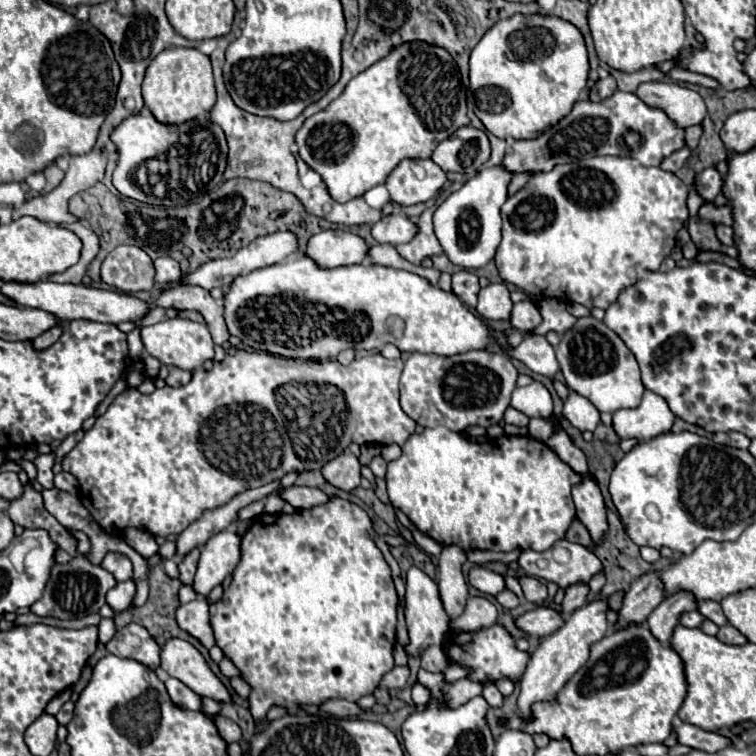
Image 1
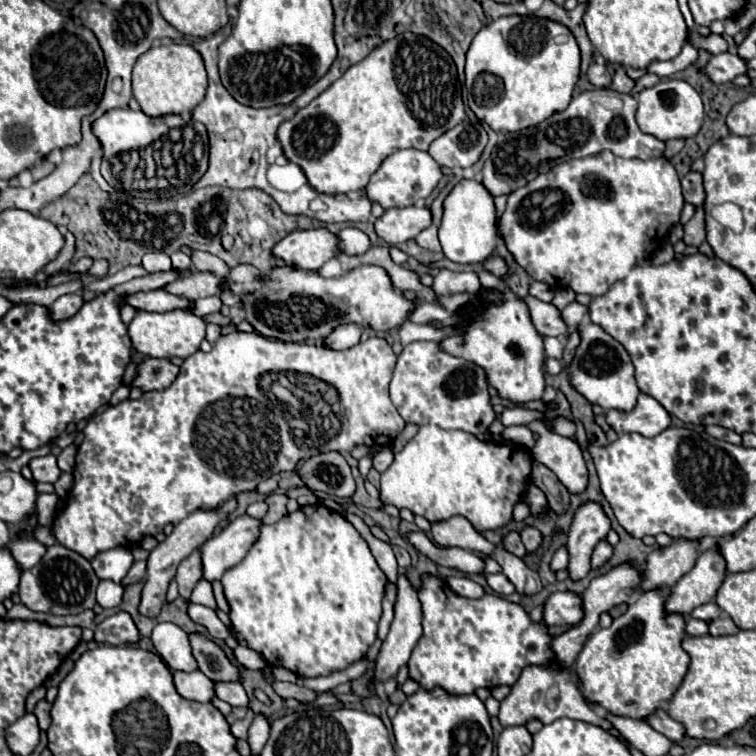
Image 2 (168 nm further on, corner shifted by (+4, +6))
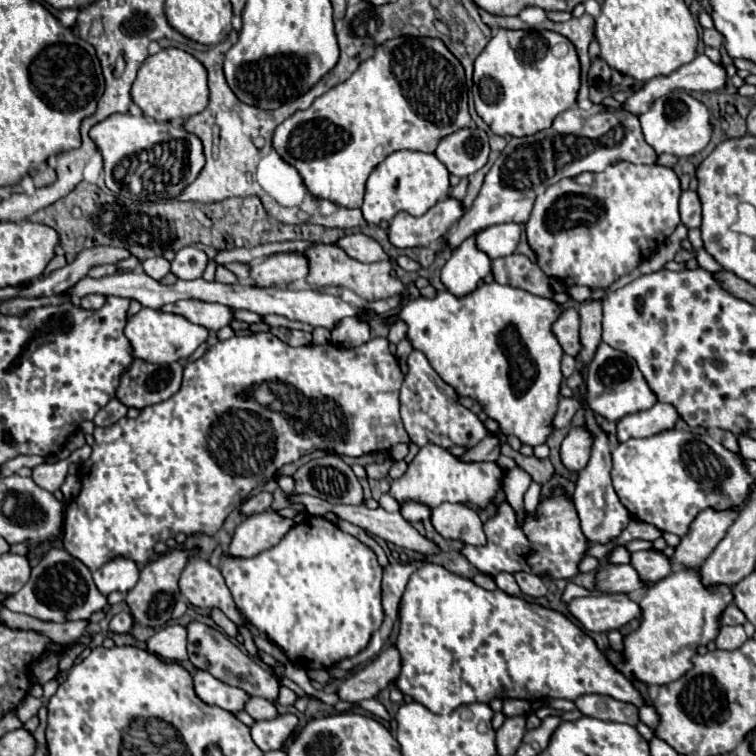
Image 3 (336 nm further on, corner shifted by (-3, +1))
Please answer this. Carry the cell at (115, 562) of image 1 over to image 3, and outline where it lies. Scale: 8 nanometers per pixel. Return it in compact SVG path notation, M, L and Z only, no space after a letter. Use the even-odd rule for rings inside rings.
M116 557L110 559L104 567L96 569L92 573L92 579L102 595L108 595L112 591L126 593L138 583L138 567L130 559Z

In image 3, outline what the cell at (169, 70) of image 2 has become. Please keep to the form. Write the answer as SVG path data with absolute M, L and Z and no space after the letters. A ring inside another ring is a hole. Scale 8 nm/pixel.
M162 49L156 55L150 55L138 69L136 81L132 83L132 101L142 109L144 115L156 121L188 119L208 105L208 83L206 69L202 63L186 51L180 49Z

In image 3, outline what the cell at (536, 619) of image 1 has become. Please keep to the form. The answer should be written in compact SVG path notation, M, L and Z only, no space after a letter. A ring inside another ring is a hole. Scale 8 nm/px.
M624 593L580 597L574 599L568 609L584 625L584 629L606 633L620 629L628 621L642 615L640 605Z

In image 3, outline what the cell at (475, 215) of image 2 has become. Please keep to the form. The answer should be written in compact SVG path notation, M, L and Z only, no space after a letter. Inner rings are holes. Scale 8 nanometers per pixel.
M474 237L466 239L442 267L442 283L456 297L472 293L478 283L490 273L490 259L486 253L476 249Z

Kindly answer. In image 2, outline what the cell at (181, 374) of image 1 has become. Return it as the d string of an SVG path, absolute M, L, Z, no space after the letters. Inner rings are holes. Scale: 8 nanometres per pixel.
M145 358L143 364L139 366L137 378L133 382L133 386L147 390L165 390L167 386L171 386L171 382L175 380L175 376L179 374L179 366L175 366L173 362L165 360L165 358Z

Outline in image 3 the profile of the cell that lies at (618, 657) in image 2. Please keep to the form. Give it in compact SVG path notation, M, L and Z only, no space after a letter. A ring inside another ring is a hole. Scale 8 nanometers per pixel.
M698 569L672 571L662 581L648 587L640 599L642 621L638 631L624 637L624 655L610 651L606 657L628 679L636 677L644 683L672 683L692 669L692 657L698 647L714 641L720 629L720 615L734 601L730 585L706 587Z

